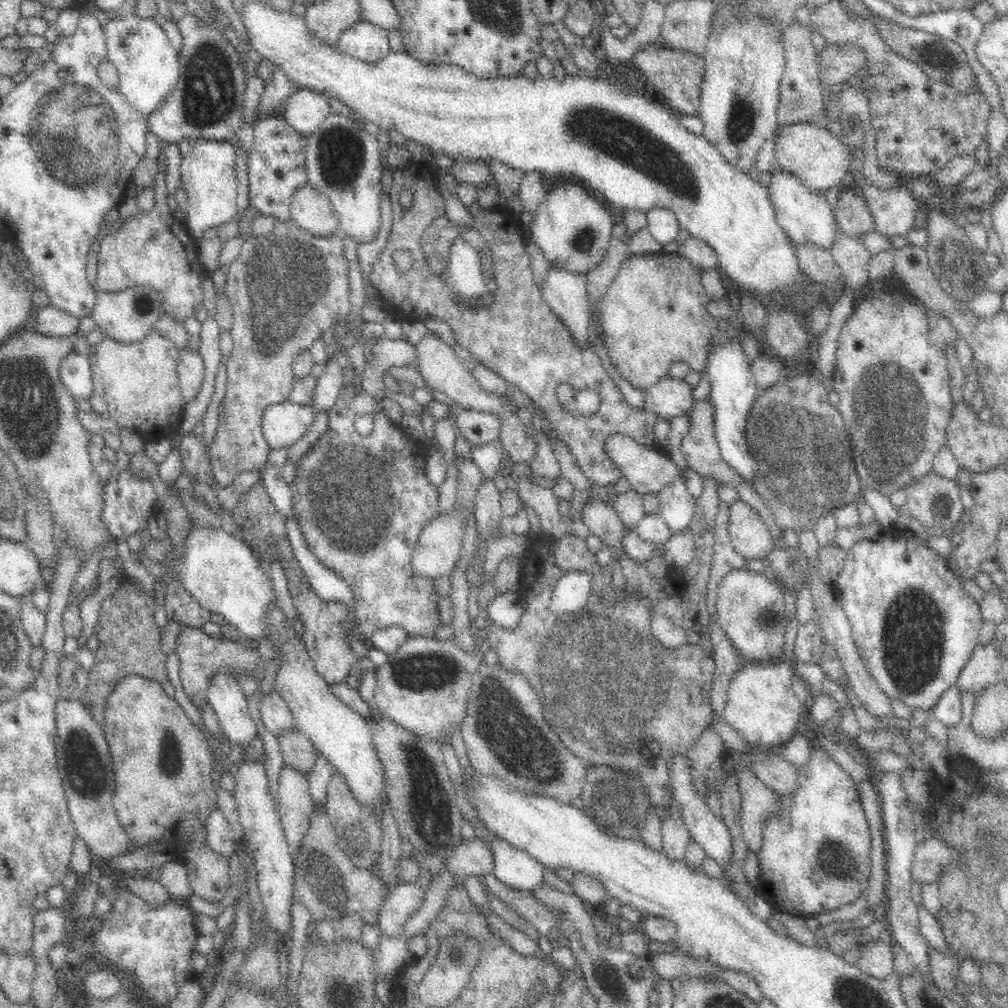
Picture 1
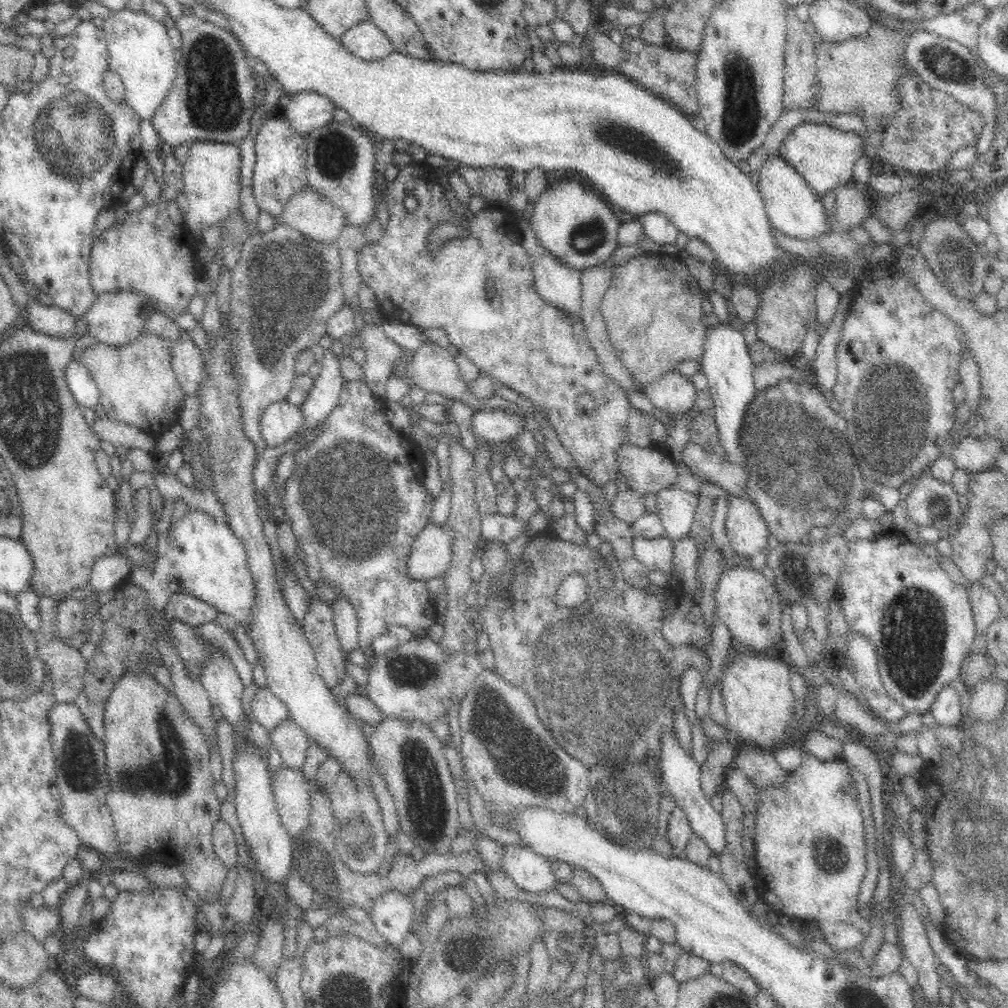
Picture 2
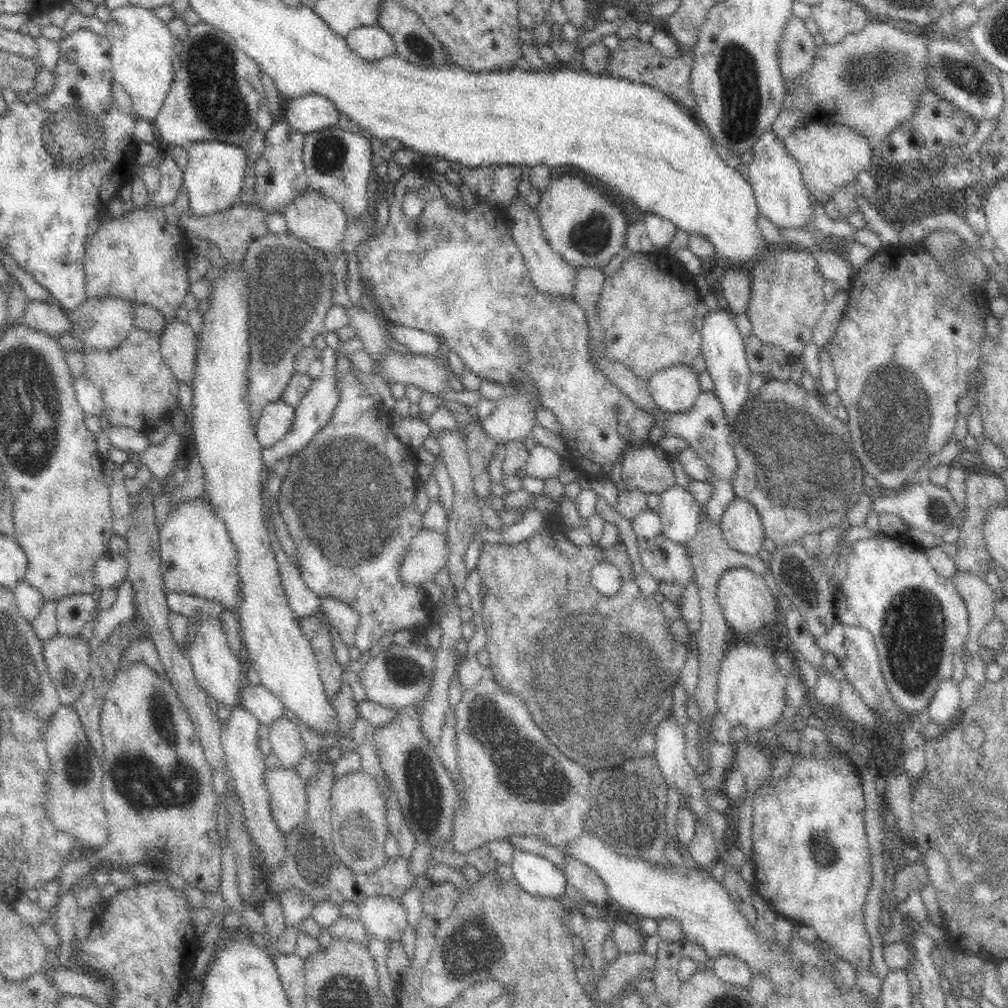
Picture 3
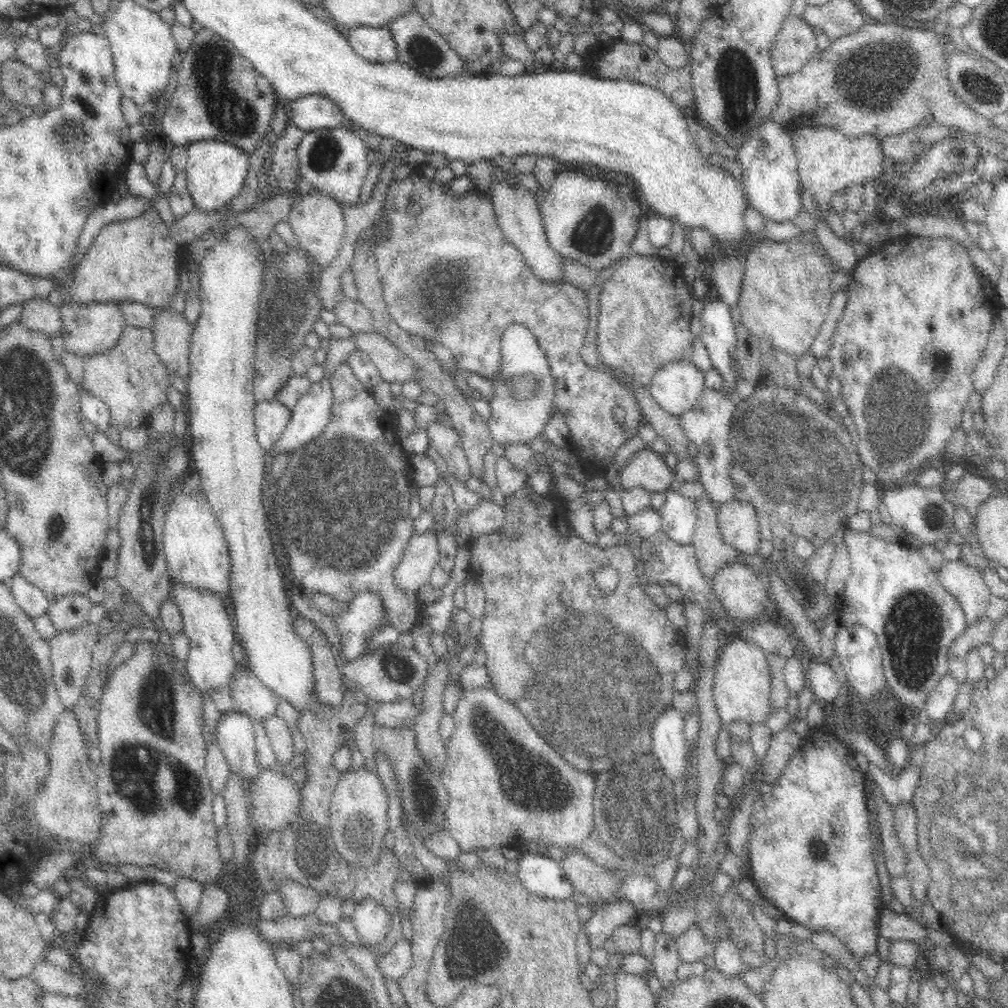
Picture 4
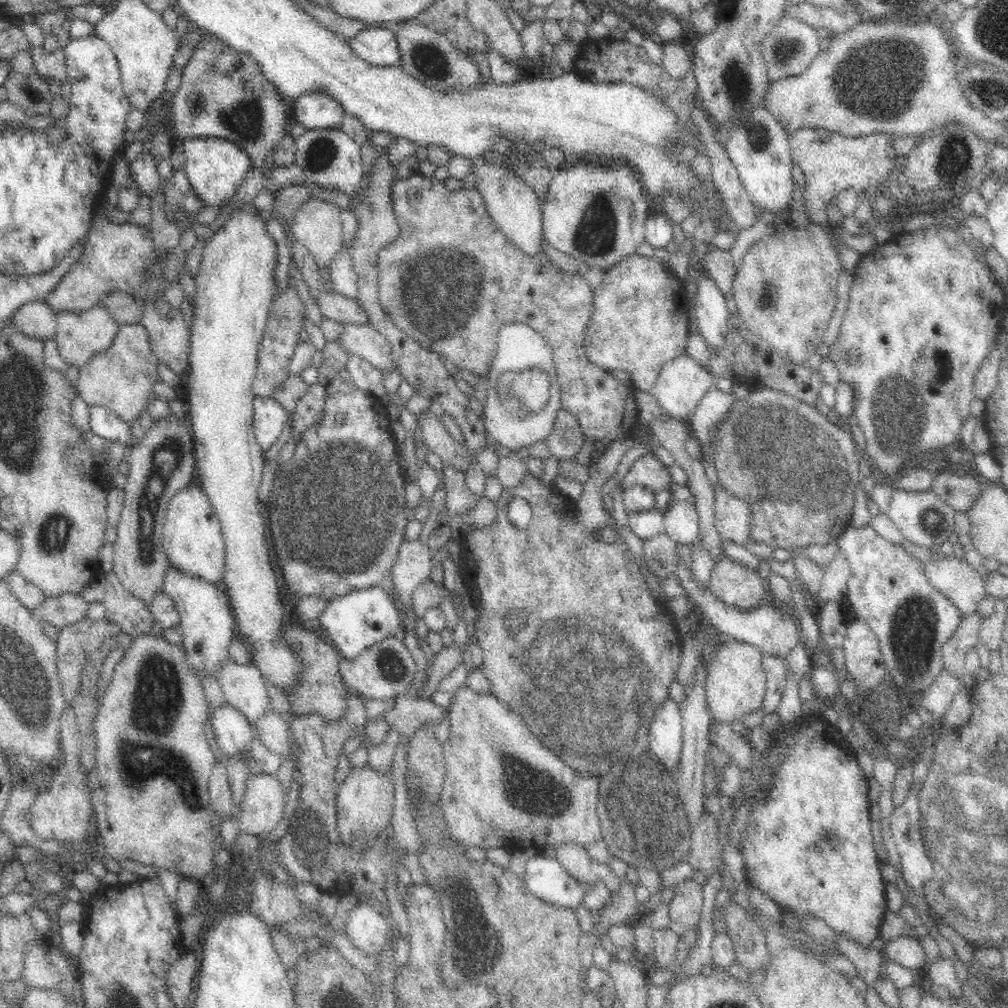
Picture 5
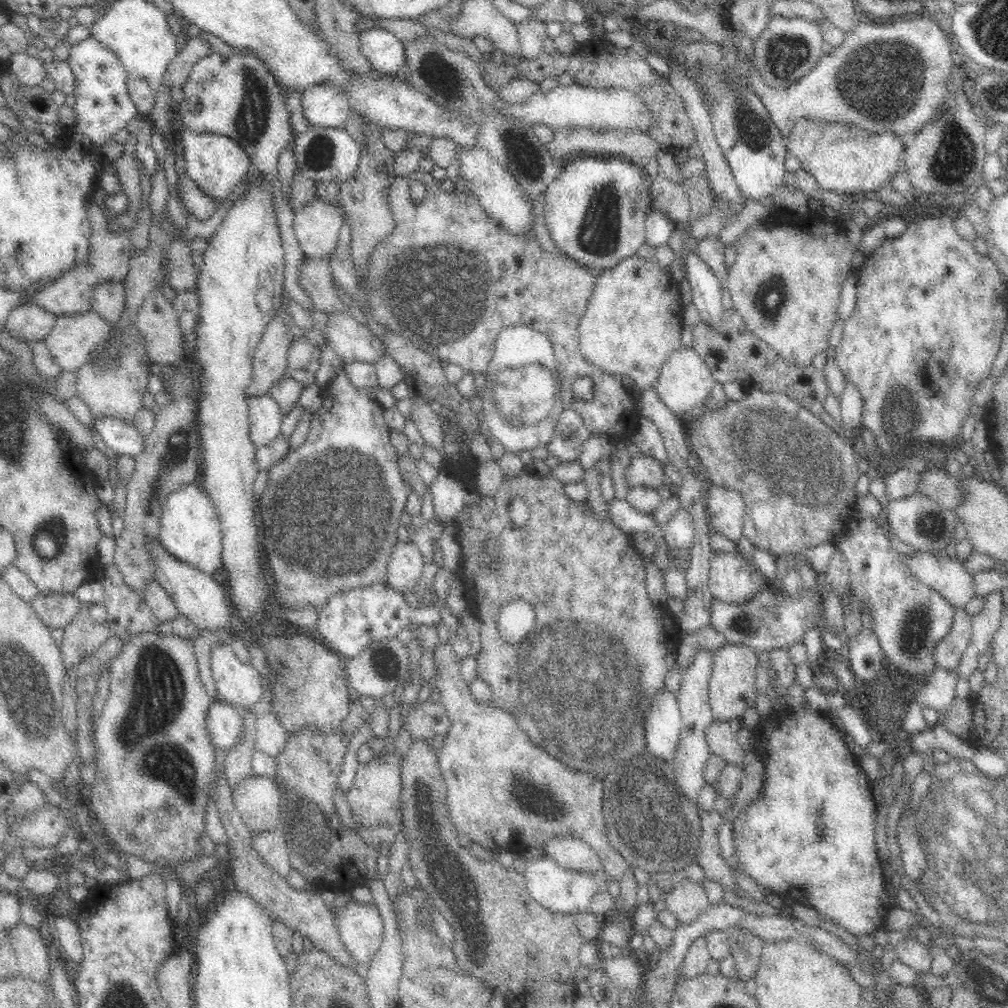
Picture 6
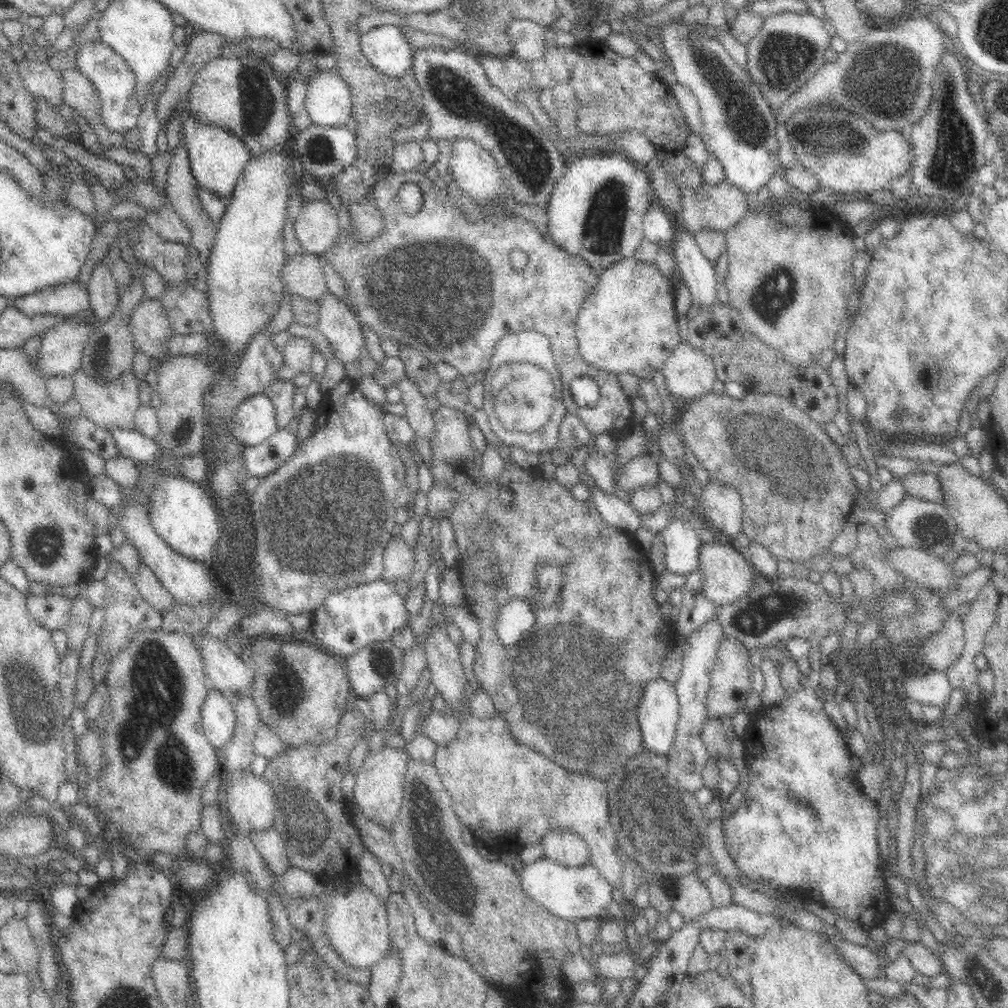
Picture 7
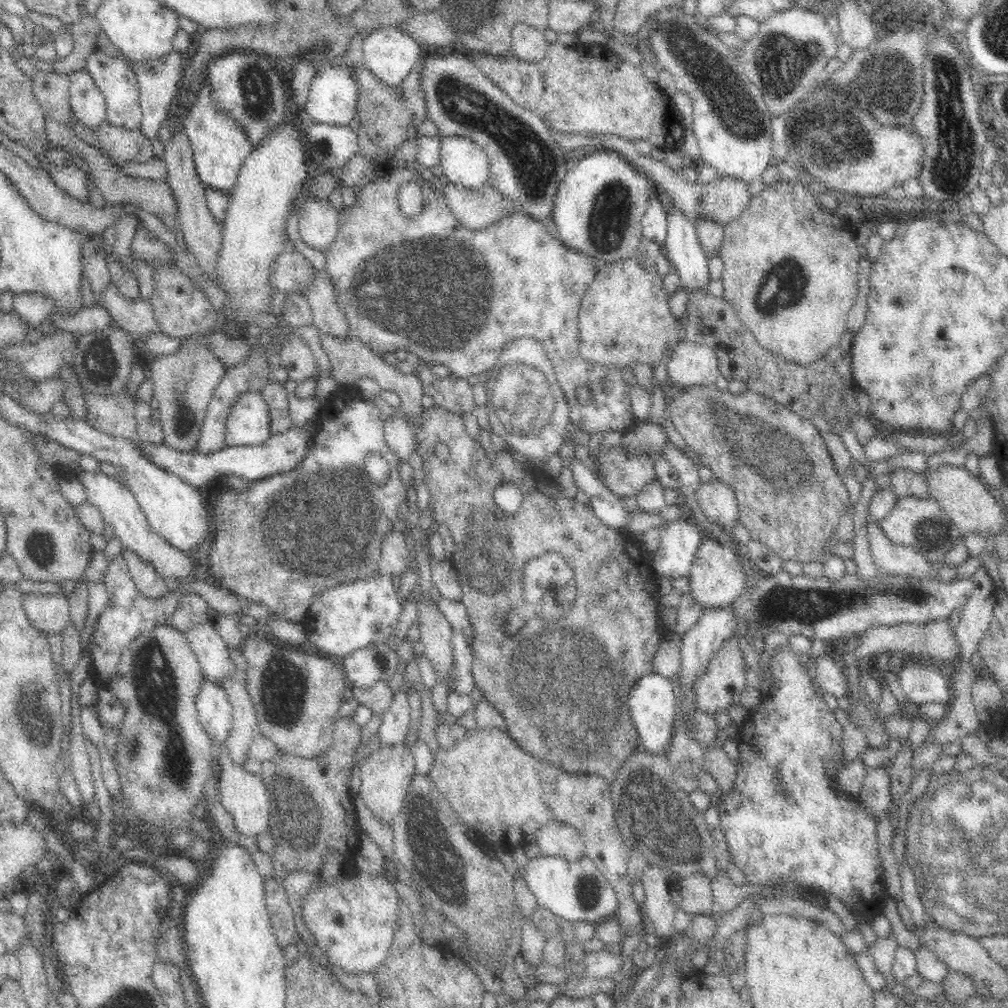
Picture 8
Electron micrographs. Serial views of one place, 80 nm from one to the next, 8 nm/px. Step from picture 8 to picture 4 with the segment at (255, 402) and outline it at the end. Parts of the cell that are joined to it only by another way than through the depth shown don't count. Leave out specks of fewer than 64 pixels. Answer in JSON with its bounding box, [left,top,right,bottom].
[253,399,291,451]

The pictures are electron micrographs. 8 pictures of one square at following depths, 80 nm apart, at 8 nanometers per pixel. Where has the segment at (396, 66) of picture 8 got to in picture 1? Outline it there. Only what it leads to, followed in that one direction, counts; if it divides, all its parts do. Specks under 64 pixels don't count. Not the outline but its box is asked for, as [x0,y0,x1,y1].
[336,21,391,63]

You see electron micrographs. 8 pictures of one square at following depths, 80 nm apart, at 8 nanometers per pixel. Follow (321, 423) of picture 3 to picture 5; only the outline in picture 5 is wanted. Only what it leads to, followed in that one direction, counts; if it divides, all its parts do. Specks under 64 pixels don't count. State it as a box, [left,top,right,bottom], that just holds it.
[293,383,326,436]

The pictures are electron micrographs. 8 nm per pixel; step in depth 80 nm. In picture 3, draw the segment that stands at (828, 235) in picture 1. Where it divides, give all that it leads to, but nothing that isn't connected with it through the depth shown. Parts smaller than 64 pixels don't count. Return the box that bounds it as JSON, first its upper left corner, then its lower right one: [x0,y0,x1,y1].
[746,128,813,228]

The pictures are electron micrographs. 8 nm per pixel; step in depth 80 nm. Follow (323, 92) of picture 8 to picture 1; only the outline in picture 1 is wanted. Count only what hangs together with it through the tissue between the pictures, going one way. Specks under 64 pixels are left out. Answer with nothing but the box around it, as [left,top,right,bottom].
[284,89,333,136]

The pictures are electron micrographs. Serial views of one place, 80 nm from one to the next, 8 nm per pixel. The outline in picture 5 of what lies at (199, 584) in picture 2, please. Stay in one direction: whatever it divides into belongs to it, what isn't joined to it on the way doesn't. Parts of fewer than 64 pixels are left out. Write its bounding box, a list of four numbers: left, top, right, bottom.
[163,483,224,585]

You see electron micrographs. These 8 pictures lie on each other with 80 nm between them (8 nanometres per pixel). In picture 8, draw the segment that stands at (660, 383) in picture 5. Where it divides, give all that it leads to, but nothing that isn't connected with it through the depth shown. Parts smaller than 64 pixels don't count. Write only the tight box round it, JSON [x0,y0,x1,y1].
[668,339,719,389]

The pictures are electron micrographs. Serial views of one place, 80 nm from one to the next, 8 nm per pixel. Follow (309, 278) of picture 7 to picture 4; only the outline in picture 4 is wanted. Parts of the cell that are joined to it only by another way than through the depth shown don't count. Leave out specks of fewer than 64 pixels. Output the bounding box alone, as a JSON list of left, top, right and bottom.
[329,298,374,332]

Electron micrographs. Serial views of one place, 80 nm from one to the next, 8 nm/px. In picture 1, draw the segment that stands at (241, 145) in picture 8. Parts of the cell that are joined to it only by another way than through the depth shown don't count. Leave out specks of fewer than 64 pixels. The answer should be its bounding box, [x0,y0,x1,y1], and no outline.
[181,139,237,240]

